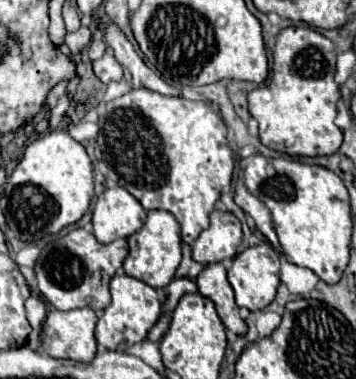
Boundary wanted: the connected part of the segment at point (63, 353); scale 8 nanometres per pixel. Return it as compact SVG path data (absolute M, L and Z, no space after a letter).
M78 308L70 312L50 310L42 324L42 350L52 358L70 358L76 362L90 362L96 356L96 312L92 308Z

